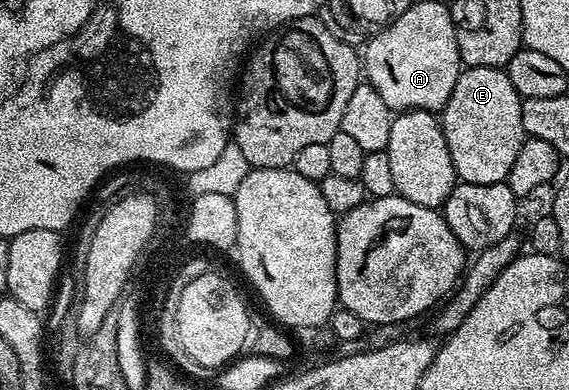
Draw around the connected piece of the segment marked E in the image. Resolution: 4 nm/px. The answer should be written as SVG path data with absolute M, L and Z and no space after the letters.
M468 68L455 84L455 91L441 113L443 134L453 159L455 176L468 185L484 185L506 181L517 153L521 151L525 134L523 132L523 102L513 87L509 75L503 69Z

